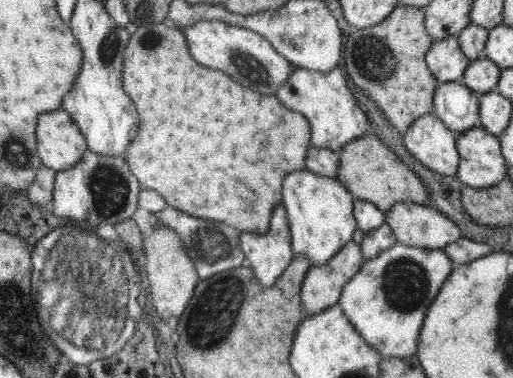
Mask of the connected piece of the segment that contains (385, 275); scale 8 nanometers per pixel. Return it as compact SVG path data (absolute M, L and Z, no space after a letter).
M397 242L387 251L381 251L375 259L363 262L359 273L342 288L338 304L359 335L371 347L374 347L383 358L415 357L418 337L429 304L435 299L439 288L447 281L447 277L451 275L453 266L451 258L442 250L410 247L407 244Z

